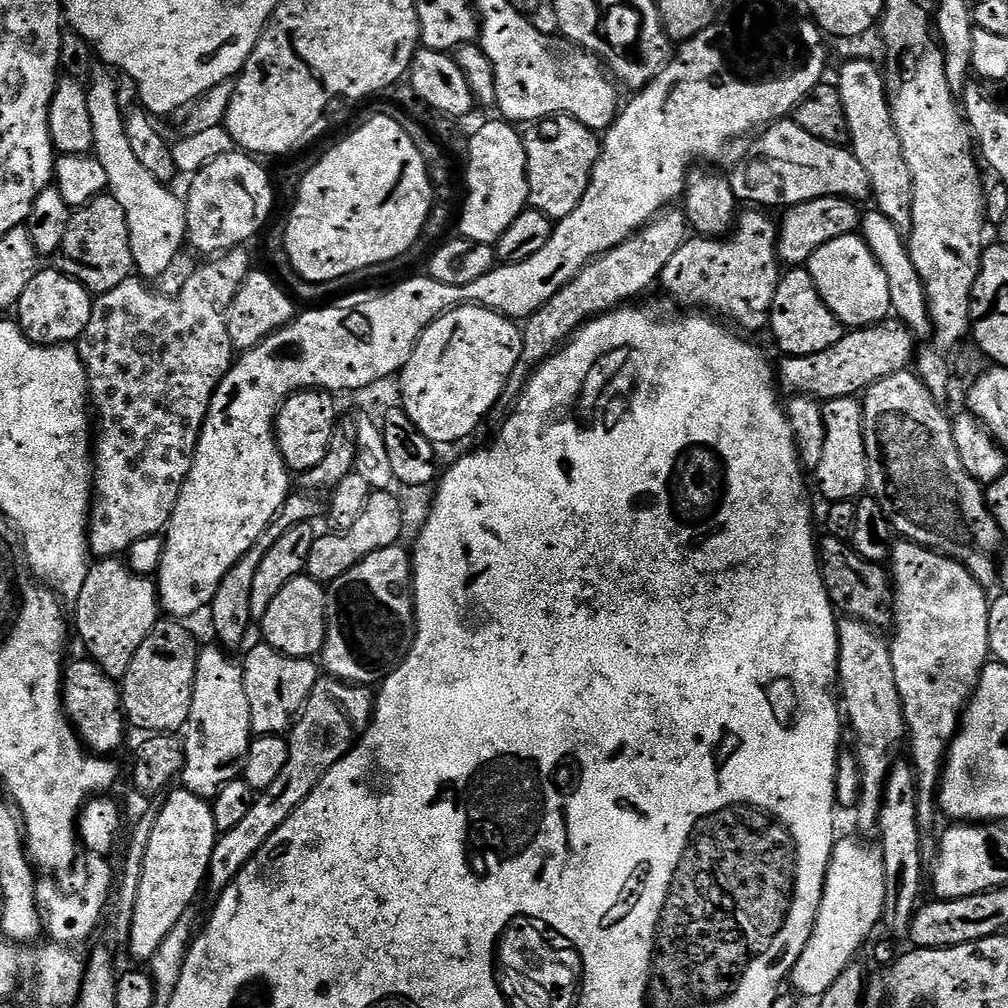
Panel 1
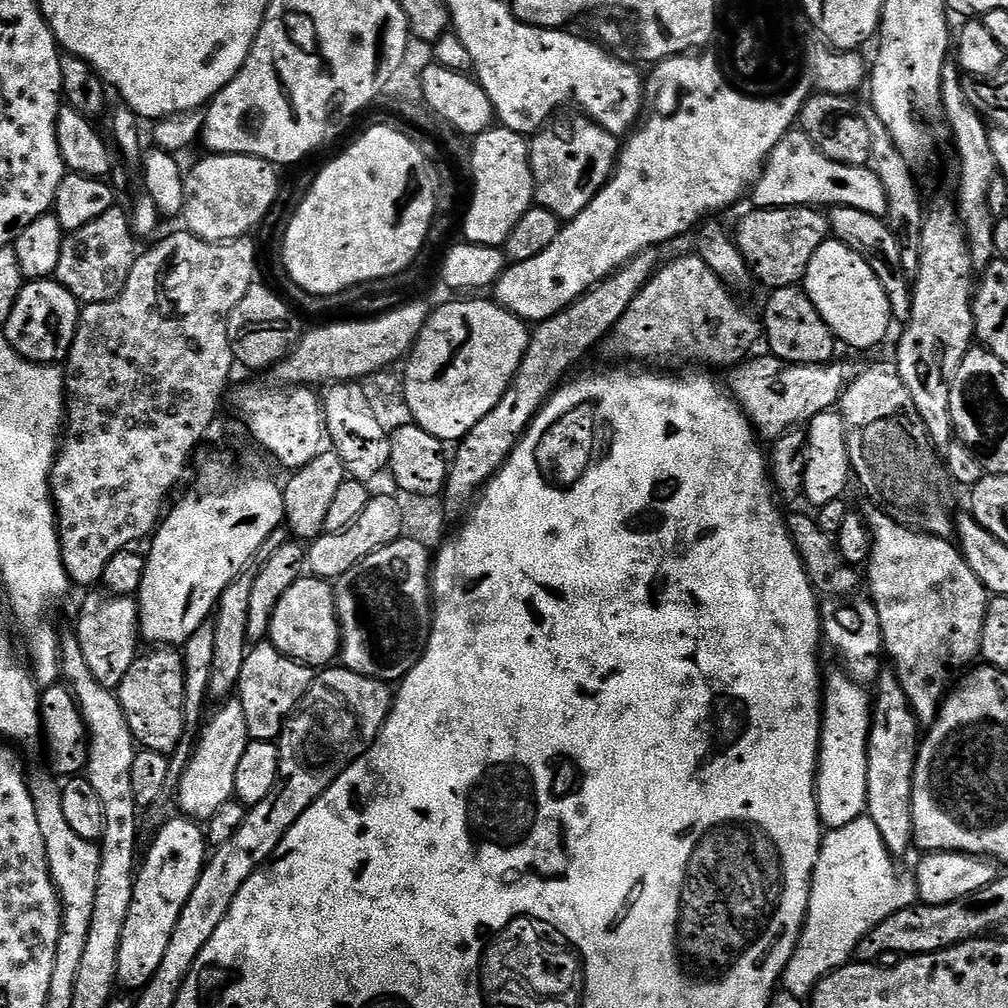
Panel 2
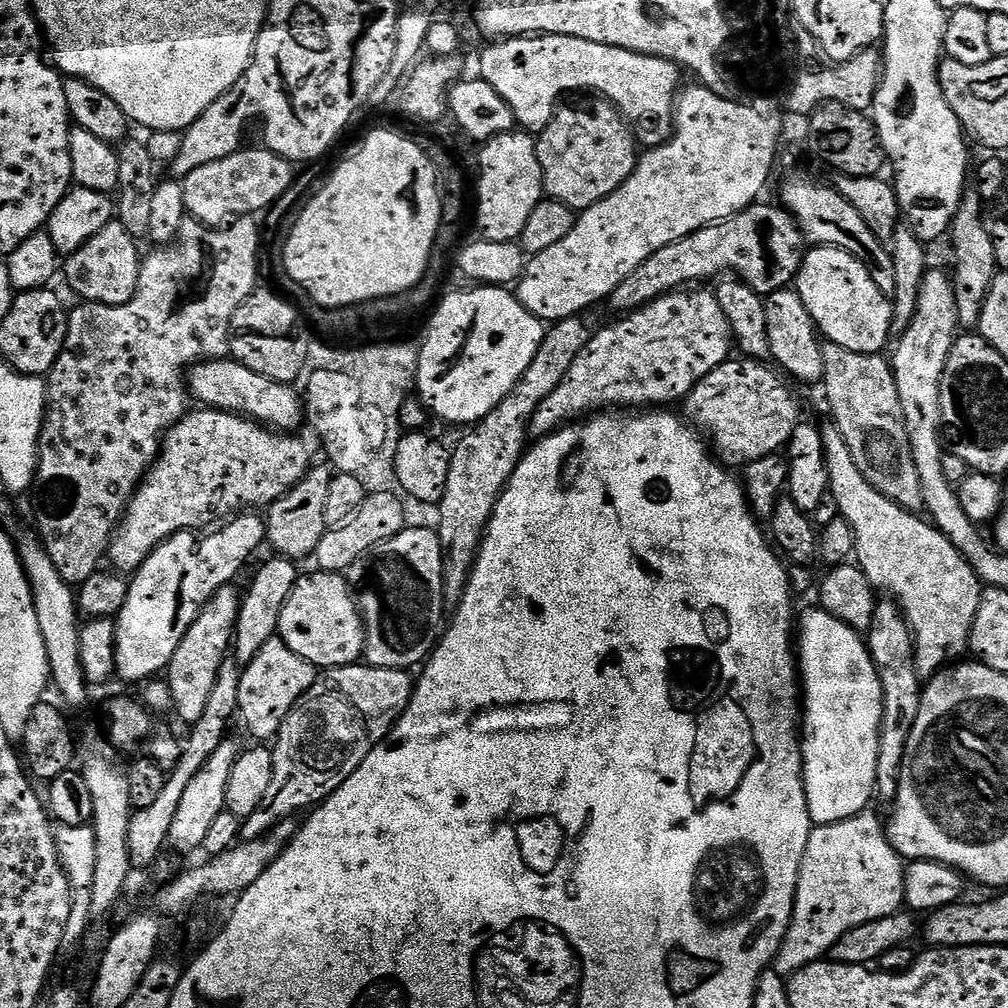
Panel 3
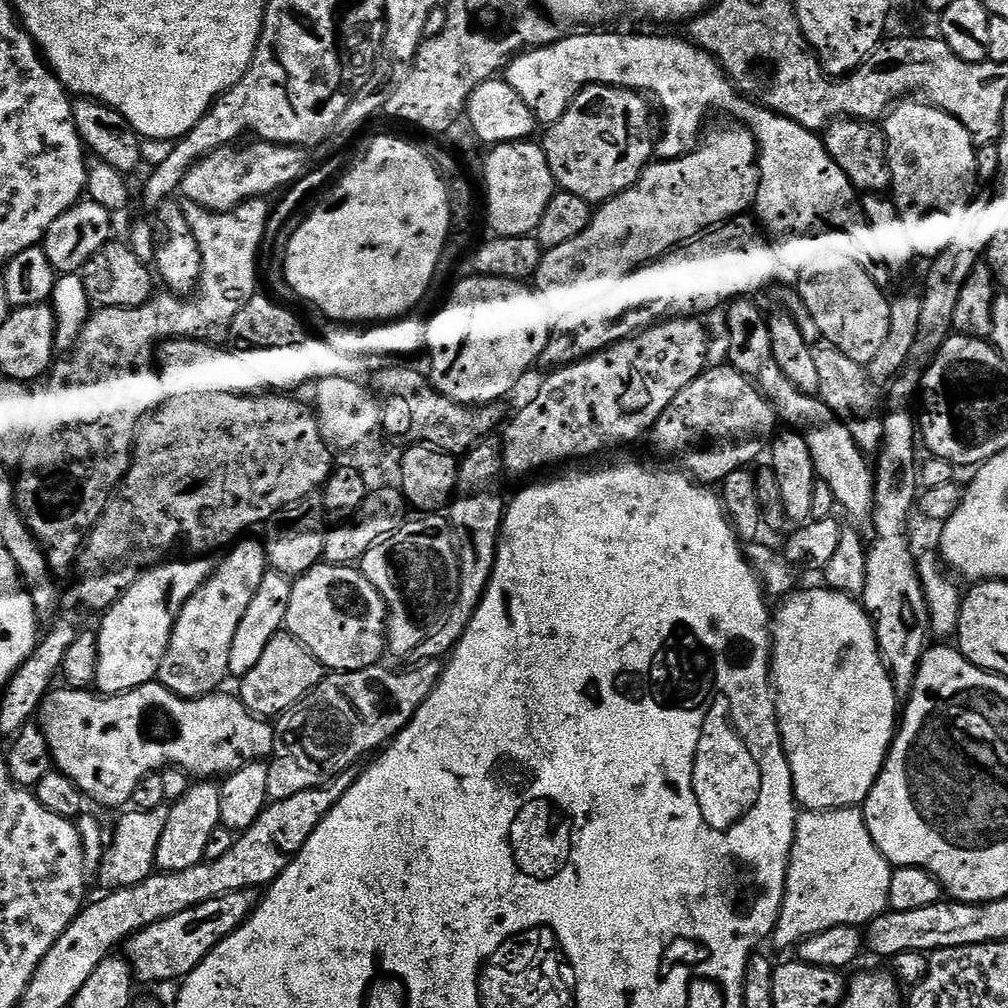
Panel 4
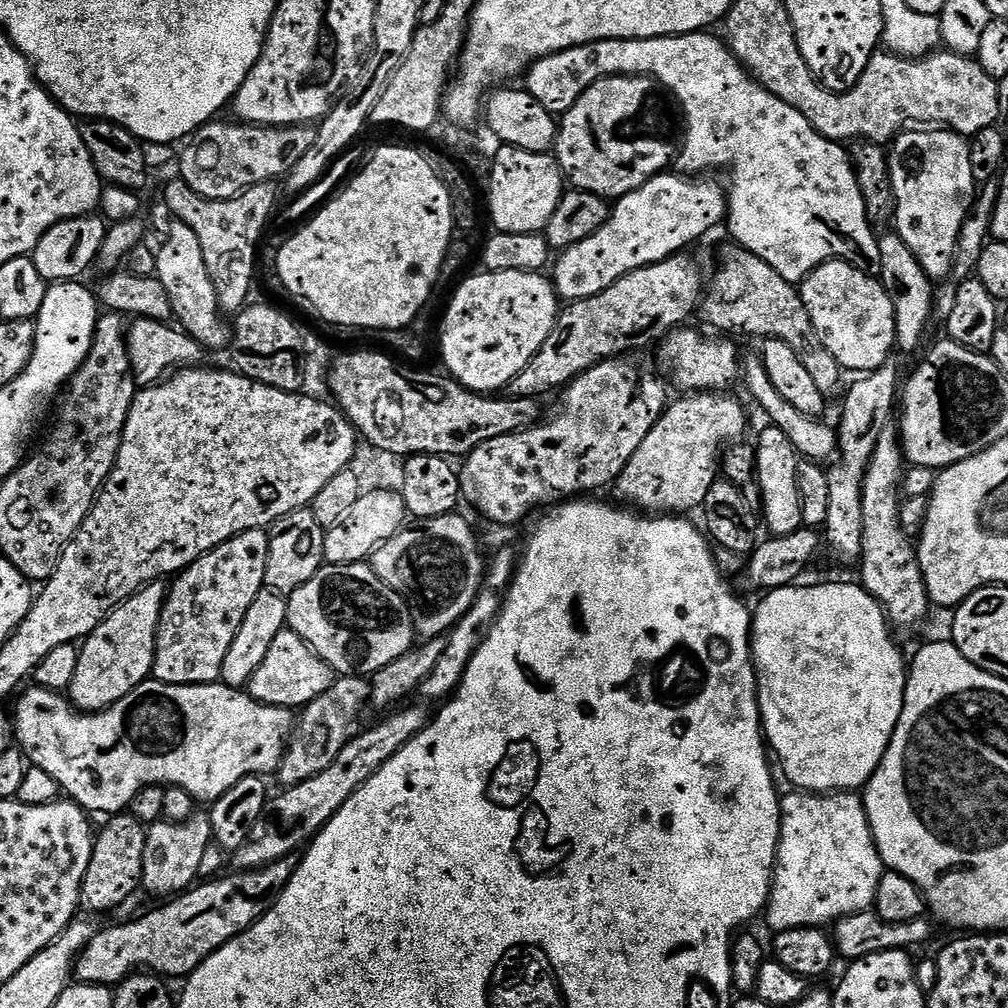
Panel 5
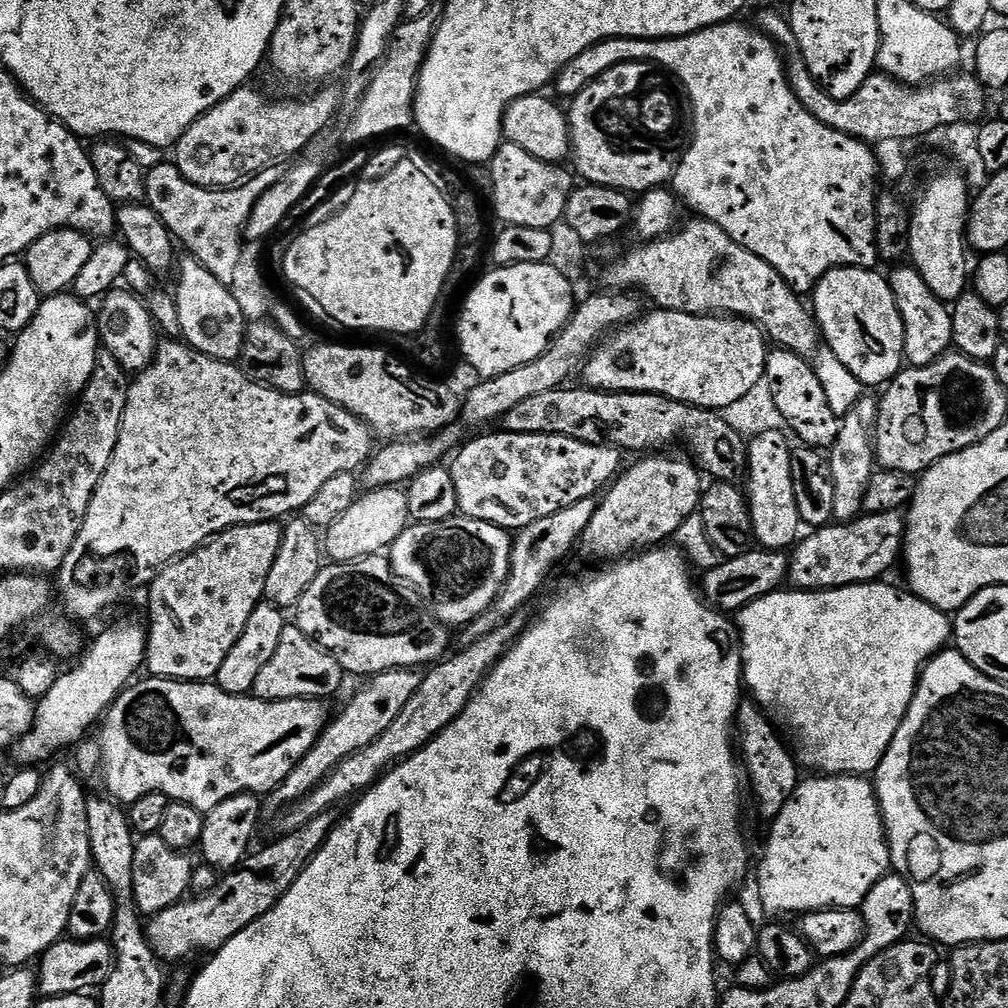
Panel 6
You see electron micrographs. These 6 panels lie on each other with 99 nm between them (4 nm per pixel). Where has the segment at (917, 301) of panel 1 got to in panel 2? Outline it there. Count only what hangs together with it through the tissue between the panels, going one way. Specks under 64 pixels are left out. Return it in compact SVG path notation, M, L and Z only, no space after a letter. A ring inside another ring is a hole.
M833 207L830 212L830 232L835 239L850 246L878 274L878 282L882 282L882 290L886 290L886 298L890 298L892 319L896 322L907 322L912 309L912 284L910 277L904 273L902 254L898 250L898 242L881 217L871 216L862 210L853 208Z

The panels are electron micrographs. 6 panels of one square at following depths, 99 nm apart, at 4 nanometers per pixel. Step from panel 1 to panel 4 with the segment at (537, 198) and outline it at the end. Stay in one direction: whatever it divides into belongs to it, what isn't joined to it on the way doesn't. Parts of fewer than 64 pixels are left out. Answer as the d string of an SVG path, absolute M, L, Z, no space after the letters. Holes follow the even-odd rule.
M589 84L582 89L542 139L557 189L578 194L578 198L586 198L589 204L599 206L633 188L654 160L652 112L647 103L641 93L628 88Z

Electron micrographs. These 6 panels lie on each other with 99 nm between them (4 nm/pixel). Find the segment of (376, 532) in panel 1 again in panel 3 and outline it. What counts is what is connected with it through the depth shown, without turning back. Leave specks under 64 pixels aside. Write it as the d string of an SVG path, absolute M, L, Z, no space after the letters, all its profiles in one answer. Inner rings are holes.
M369 491L368 497L362 502L354 518L350 518L345 524L339 524L337 528L327 529L324 533L314 553L315 567L321 572L347 573L348 567L362 559L374 546L403 532L405 522L402 502L395 491Z

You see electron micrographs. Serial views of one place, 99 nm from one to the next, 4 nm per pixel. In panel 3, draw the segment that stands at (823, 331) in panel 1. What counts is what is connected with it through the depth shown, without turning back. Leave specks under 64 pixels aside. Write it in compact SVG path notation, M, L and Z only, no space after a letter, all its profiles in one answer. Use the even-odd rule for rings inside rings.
M789 286L767 293L764 305L766 306L766 334L770 334L770 357L775 367L781 373L791 377L793 381L796 379L804 384L819 385L824 379L822 337L810 310L806 310L806 302L802 302L795 287Z

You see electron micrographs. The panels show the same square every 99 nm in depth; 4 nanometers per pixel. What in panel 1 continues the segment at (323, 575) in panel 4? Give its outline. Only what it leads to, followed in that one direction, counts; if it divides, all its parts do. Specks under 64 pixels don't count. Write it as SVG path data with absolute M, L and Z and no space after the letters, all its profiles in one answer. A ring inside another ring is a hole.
M306 574L295 576L282 590L278 590L278 598L270 602L270 610L266 610L262 621L263 639L287 656L316 658L323 653L324 639L328 633L328 602L325 585L318 580L311 580Z

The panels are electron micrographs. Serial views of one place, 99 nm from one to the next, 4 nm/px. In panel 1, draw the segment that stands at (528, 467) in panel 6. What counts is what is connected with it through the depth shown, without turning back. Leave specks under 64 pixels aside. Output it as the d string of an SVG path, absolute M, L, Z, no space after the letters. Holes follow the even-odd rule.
M764 210L744 211L739 213L734 231L723 238L697 235L689 238L682 250L670 258L658 284L684 307L681 309L715 314L733 325L740 324L736 325L739 331L749 334L768 328L768 315L774 306L782 264L777 221L771 220L768 217L771 215Z

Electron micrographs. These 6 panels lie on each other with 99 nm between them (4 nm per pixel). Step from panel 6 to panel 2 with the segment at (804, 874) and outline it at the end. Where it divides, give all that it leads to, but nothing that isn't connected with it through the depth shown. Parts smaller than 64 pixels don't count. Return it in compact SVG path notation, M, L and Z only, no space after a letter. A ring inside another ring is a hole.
M866 814L846 826L823 833L818 862L812 875L804 929L800 932L800 940L790 962L784 968L783 991L801 998L809 997L819 980L853 959L860 939L868 936L870 930L878 926L878 922L890 918L890 914L898 910L906 910L910 905L917 903L915 883L909 877L907 880L906 877L899 876L895 863L897 864L897 861L892 851L888 849L886 842L882 842L882 833L878 831L878 826L874 826L874 822Z

